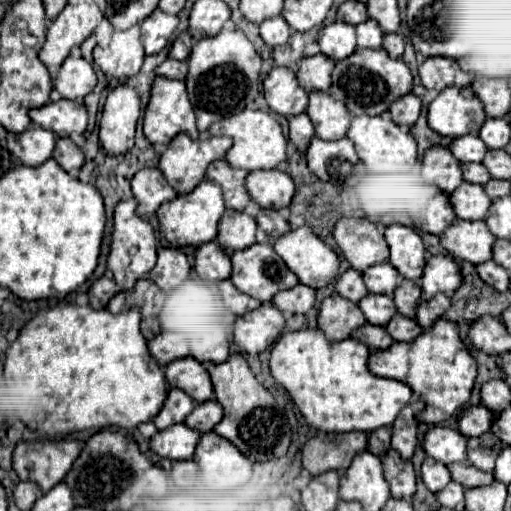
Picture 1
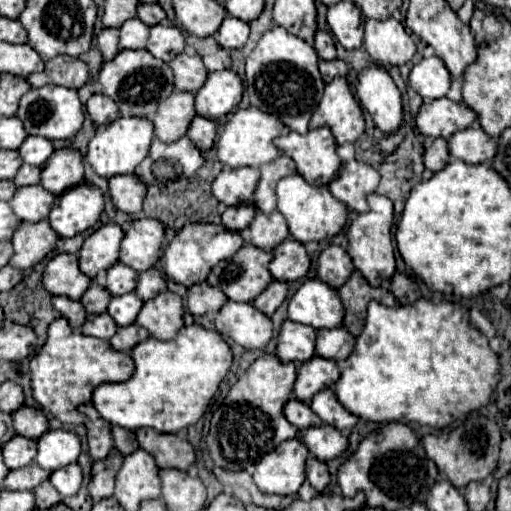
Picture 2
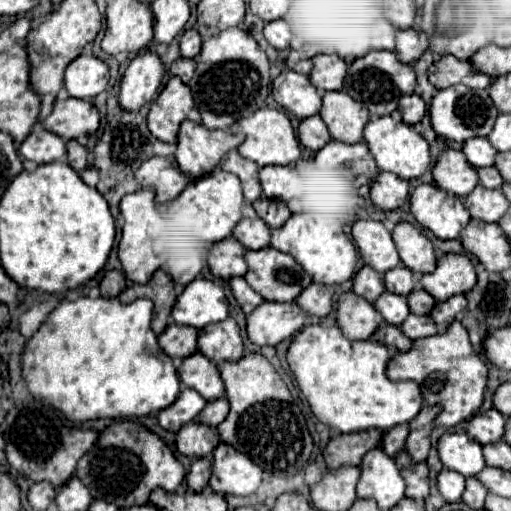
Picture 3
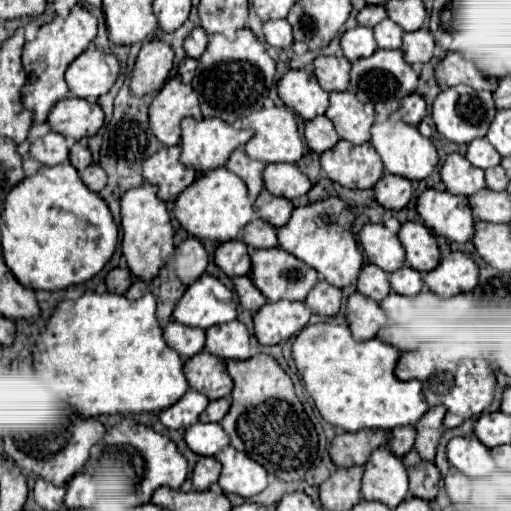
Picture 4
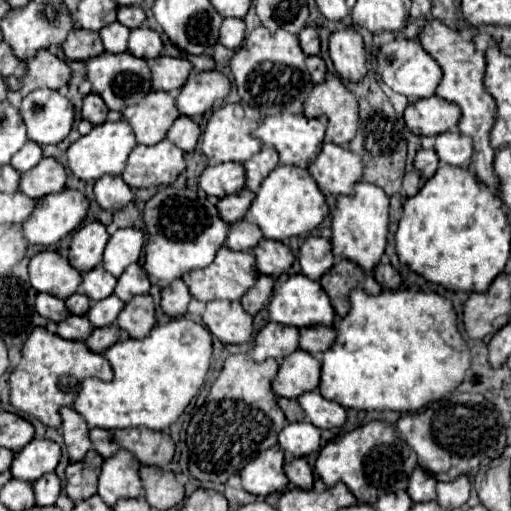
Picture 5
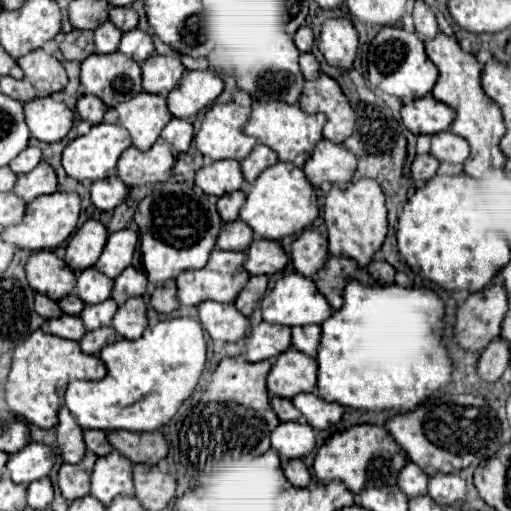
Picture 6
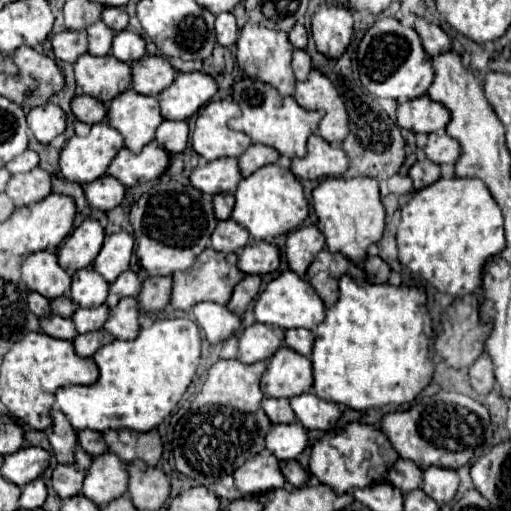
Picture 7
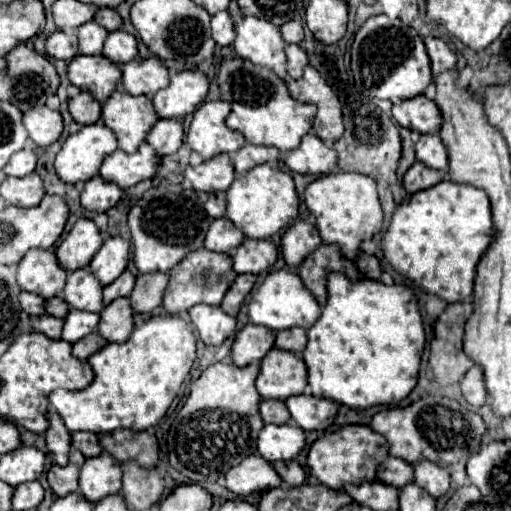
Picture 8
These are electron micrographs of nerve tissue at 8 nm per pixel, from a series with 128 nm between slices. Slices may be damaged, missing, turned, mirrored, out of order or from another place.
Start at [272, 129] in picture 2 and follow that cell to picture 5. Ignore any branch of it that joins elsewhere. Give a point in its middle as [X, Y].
[229, 138]

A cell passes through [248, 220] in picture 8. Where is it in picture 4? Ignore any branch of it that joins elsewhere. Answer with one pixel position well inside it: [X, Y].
[216, 206]

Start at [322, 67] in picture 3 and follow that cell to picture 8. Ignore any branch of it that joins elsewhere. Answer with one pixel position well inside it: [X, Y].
[141, 78]

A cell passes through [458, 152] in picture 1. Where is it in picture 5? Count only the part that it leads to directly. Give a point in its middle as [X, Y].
[31, 154]

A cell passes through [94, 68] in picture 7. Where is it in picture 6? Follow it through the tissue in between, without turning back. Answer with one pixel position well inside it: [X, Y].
[113, 77]

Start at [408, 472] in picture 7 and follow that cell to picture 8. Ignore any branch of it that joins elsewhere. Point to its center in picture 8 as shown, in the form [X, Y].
[395, 471]

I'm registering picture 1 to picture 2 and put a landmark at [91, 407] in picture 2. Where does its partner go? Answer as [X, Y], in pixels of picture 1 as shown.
[419, 407]

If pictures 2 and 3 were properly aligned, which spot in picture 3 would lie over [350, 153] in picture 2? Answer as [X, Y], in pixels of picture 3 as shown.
[160, 153]

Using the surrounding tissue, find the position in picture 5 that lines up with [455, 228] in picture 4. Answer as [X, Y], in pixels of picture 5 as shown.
[55, 228]

